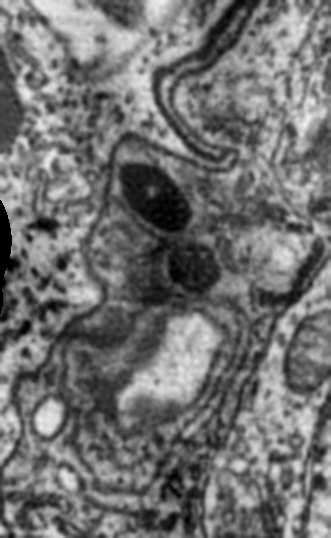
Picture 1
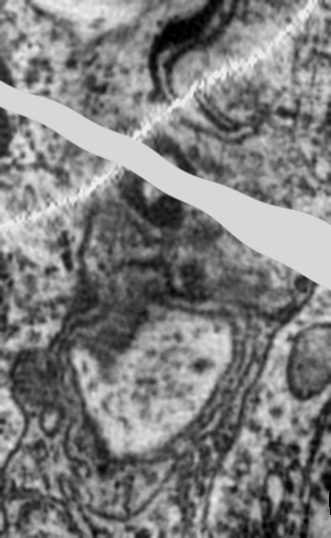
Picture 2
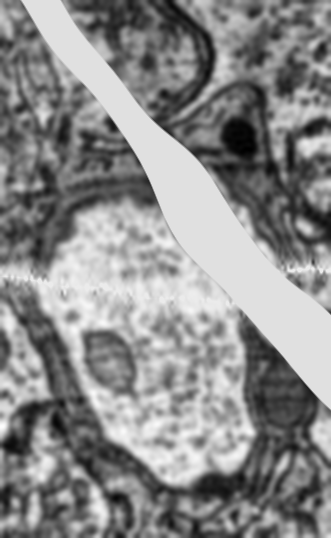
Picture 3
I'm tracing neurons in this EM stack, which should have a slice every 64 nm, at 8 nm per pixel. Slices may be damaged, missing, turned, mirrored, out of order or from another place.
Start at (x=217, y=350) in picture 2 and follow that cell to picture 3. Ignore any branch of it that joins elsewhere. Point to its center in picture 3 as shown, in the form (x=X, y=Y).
(x=133, y=268)

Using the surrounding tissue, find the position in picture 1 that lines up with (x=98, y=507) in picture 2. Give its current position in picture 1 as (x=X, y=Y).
(x=101, y=493)

